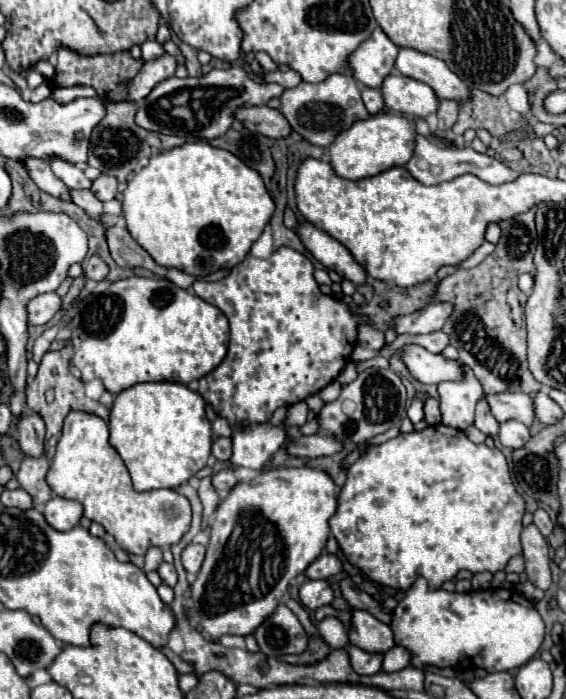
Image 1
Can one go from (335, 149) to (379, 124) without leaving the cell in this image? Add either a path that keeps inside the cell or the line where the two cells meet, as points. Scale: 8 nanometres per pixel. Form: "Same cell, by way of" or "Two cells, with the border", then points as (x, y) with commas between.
Same cell, by way of (354, 134)

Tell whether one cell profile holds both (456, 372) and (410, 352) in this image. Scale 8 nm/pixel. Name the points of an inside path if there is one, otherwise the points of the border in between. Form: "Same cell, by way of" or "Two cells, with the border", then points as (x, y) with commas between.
Same cell, by way of (426, 370)

